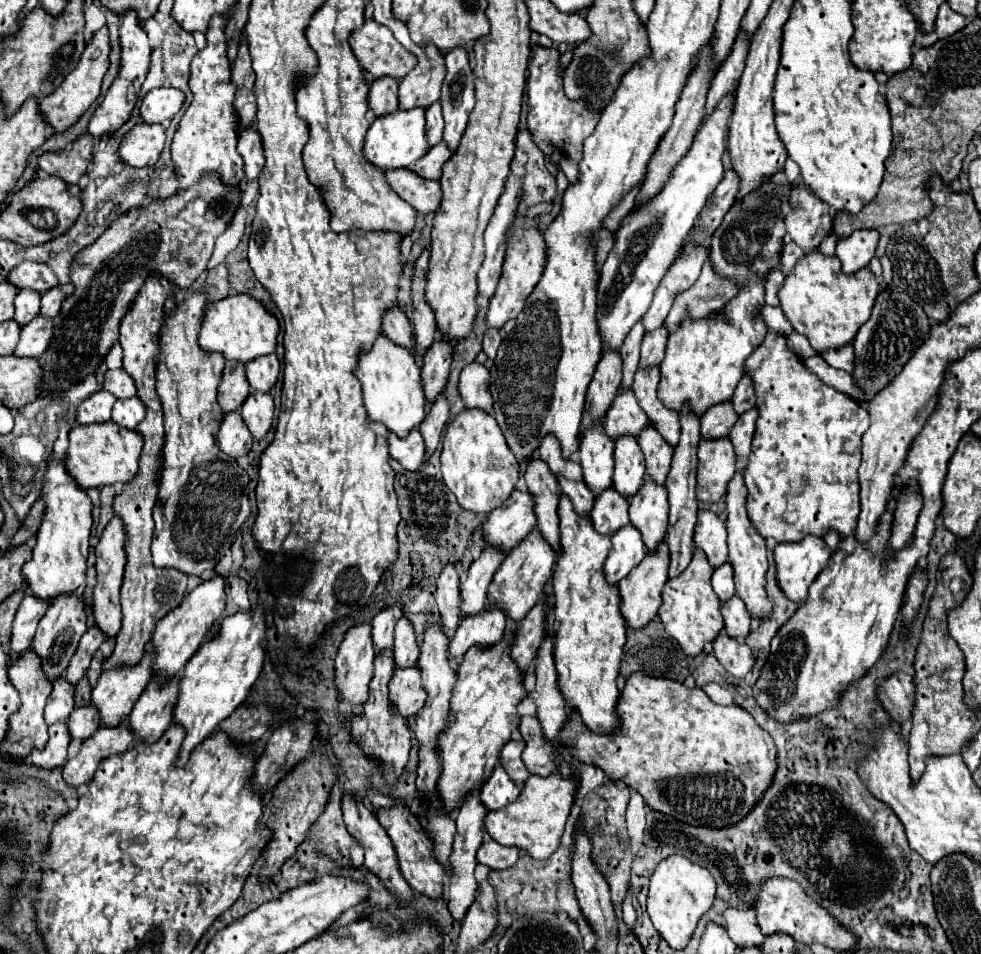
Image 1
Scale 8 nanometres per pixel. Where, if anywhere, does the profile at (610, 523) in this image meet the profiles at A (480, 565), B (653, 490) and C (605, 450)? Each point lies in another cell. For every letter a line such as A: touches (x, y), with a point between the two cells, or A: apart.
A: apart
B: touches (628, 513)
C: touches (603, 490)

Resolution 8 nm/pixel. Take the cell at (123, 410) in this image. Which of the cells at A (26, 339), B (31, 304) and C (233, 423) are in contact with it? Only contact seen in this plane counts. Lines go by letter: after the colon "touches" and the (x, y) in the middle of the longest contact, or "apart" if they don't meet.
A: apart
B: apart
C: apart

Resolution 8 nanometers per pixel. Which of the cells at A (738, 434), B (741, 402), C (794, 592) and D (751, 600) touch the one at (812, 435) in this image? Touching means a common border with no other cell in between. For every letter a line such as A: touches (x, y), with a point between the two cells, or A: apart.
A: touches (754, 431)
B: touches (753, 387)
C: touches (800, 540)
D: touches (746, 508)

